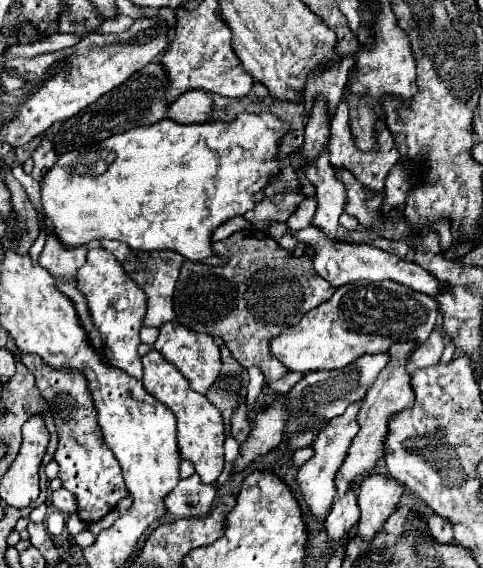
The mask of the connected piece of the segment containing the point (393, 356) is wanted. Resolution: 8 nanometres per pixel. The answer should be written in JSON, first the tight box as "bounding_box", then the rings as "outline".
{"bounding_box":[335,341,415,497],"outline":[[[415,341],[397,343],[397,345],[389,347],[389,351],[387,351],[389,353],[389,365],[385,365],[385,369],[379,373],[377,381],[371,385],[371,389],[367,391],[367,395],[363,399],[363,405],[361,405],[361,411],[359,411],[359,419],[357,419],[359,425],[361,425],[361,429],[359,429],[357,437],[353,439],[353,445],[349,447],[349,453],[347,453],[341,469],[337,471],[337,477],[335,477],[335,485],[337,485],[339,497],[343,497],[349,491],[349,487],[353,485],[353,481],[355,481],[357,475],[373,471],[375,463],[383,457],[383,441],[385,441],[385,435],[387,435],[389,415],[395,413],[395,411],[405,409],[415,399],[413,389],[409,385],[411,377],[405,371],[405,363],[407,363],[413,347],[415,347]]]}

